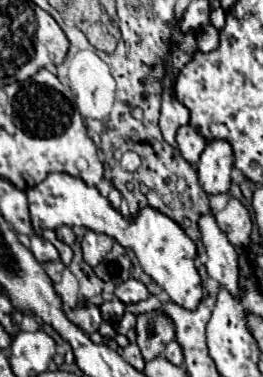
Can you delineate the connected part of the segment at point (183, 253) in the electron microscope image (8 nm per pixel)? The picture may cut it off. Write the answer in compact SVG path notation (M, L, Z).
M52 173L42 183L26 191L30 199L30 219L36 233L40 229L56 229L60 225L84 225L92 231L106 233L114 237L120 245L130 247L136 253L142 269L170 295L174 303L184 309L196 309L204 297L200 275L194 267L196 245L188 239L184 229L170 217L162 215L152 207L144 207L136 219L126 221L118 211L112 209L106 197L98 193L96 187L88 187L82 179L68 173Z

